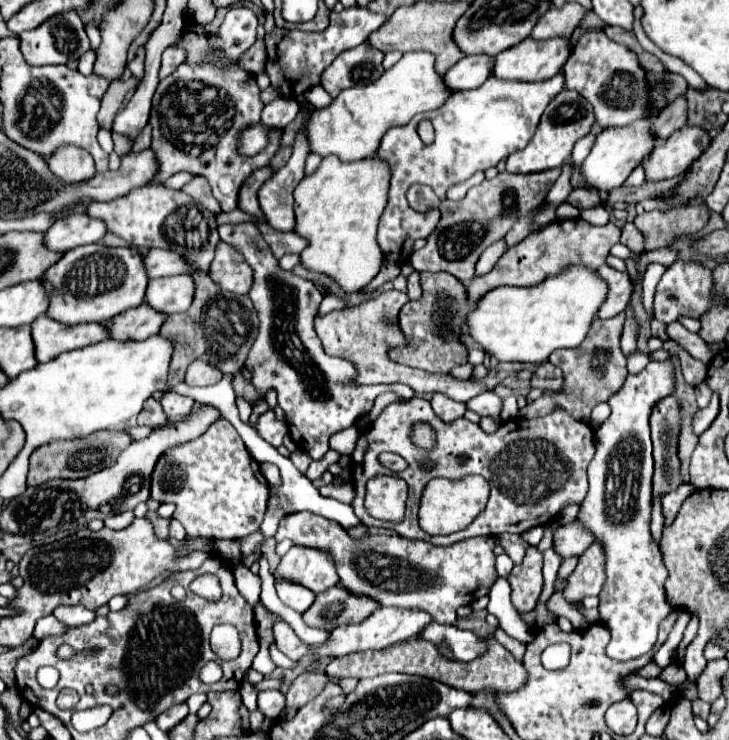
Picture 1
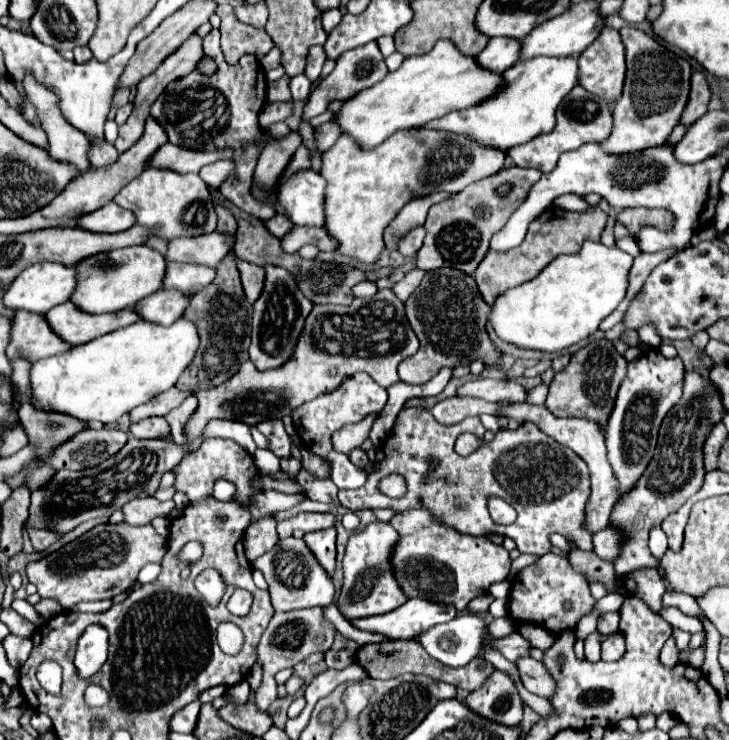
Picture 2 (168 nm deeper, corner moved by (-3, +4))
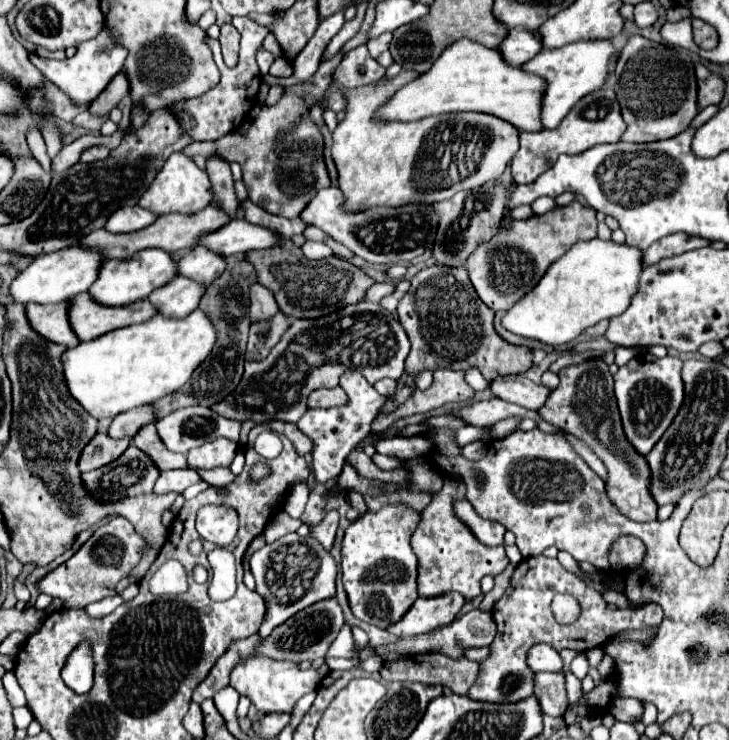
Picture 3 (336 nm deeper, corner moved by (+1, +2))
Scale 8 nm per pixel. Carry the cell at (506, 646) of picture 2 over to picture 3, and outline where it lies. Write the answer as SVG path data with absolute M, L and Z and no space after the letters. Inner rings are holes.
M534 644L528 650L526 662L534 672L560 672L562 670L562 660L558 652L548 644Z

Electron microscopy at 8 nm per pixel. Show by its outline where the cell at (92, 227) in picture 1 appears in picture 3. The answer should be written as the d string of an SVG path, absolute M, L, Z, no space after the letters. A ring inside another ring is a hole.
M124 206L112 212L104 228L108 232L136 232L152 224L152 220L156 220L156 216L152 216L152 212L146 212L140 206Z

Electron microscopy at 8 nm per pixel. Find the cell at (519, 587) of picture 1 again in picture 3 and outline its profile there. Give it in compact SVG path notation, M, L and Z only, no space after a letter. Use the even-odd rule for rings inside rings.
M532 556L524 558L510 580L504 596L494 604L492 616L498 624L496 640L490 644L492 654L480 662L480 674L474 686L468 692L468 698L492 704L504 702L520 702L532 696L534 690L534 672L526 664L526 650L532 644L546 642L556 650L572 648L572 650L590 650L606 644L614 634L628 628L644 628L662 622L663 611L658 604L648 604L638 610L610 610L604 598L588 588L578 576L566 572L558 558ZM556 594L572 594L580 602L580 616L572 624L558 624L552 616L550 604Z

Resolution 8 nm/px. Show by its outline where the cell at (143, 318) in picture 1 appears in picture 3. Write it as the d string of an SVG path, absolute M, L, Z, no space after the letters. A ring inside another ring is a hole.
M176 276L172 282L156 288L148 300L154 304L154 308L166 316L166 318L184 318L190 312L198 308L200 296L204 294L202 284L196 284L194 280Z

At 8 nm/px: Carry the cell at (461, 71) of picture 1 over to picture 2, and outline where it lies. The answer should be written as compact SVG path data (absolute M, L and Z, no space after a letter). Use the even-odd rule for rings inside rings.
M492 38L488 46L476 56L480 66L490 72L504 72L520 58L520 42L510 38Z

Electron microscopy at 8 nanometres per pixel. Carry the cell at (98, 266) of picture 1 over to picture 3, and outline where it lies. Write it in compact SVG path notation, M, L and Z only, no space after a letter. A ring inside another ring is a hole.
M148 248L148 250L136 252L128 260L108 260L100 268L96 282L92 284L92 288L88 292L102 306L104 304L106 306L128 306L136 300L146 298L154 288L168 284L174 276L176 276L176 262L170 258L170 254L164 250L158 250L158 248L152 248L152 250Z

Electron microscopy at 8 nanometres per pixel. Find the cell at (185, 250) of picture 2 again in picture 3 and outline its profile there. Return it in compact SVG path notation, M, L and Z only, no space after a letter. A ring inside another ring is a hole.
M234 218L234 220L230 220L228 224L224 224L218 230L204 232L204 236L200 236L196 246L204 246L206 250L228 258L228 256L244 254L244 252L256 250L256 248L276 246L278 238L280 236L270 232L268 228L248 224L244 220Z

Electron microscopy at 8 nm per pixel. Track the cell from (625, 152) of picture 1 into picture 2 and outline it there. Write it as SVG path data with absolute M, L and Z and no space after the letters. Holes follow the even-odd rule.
M624 26L620 30L626 46L626 80L624 90L614 106L614 130L600 146L606 152L638 152L652 146L660 146L668 140L674 126L680 124L680 114L690 94L690 62L686 56L678 56L658 44L644 30Z

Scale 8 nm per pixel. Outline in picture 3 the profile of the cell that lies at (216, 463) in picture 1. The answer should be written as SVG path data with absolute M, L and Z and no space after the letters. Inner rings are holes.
M214 440L208 444L202 444L198 448L192 448L188 452L188 466L194 470L212 470L218 466L230 466L236 456L238 444L232 440Z

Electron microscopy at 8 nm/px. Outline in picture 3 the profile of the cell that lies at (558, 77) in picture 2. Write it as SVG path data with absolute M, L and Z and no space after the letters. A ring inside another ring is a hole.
M588 40L588 42L576 42L568 44L564 48L554 50L540 50L530 62L522 66L524 72L536 74L546 82L546 90L542 94L542 110L540 110L540 122L542 128L552 130L560 124L568 108L580 100L580 96L586 96L588 92L594 92L606 82L606 76L610 72L610 64L616 60L618 52L614 50L610 40Z

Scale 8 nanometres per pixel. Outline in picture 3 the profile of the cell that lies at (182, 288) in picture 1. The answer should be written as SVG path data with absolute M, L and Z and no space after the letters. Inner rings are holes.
M194 248L186 256L178 260L178 276L190 278L198 284L212 284L226 268L226 262L222 256L208 252L206 248Z

